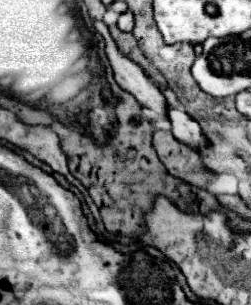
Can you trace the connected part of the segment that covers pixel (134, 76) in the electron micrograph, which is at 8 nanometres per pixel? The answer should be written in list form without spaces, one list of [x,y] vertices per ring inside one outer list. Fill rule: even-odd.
[[[94,22],[94,28],[106,40],[106,56],[108,56],[108,62],[112,66],[114,80],[118,82],[118,86],[122,86],[126,92],[130,92],[142,106],[152,108],[160,114],[166,114],[166,106],[168,106],[166,98],[154,86],[154,82],[144,74],[144,70],[118,50],[116,42],[112,40],[112,36],[108,32],[108,26],[104,22]]]

